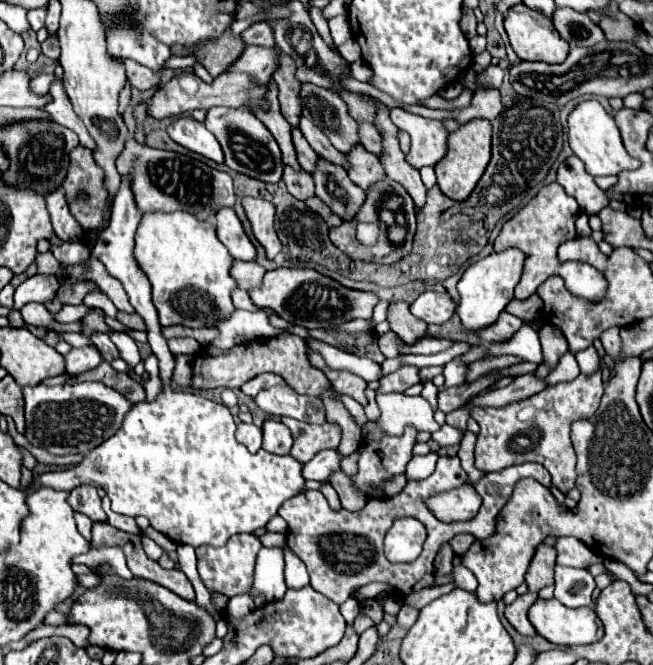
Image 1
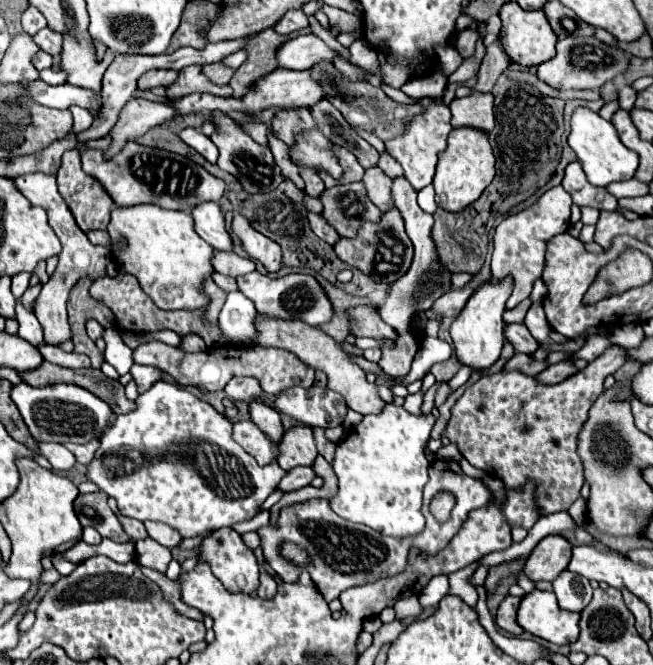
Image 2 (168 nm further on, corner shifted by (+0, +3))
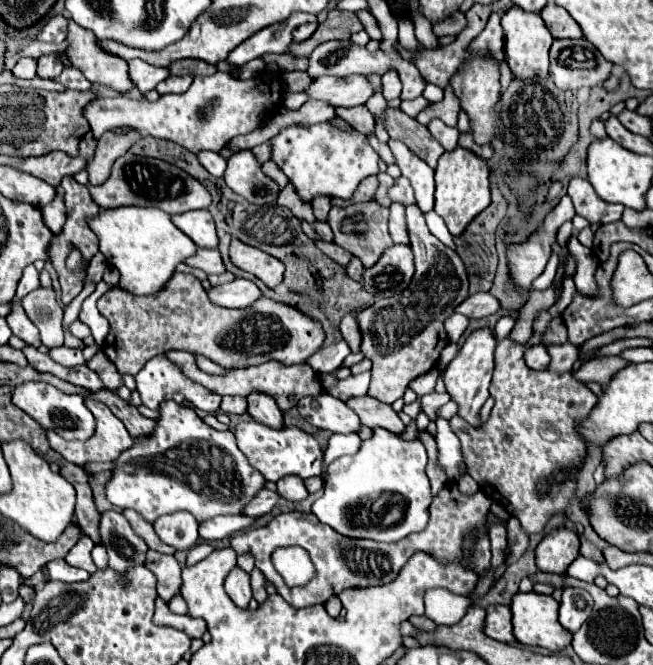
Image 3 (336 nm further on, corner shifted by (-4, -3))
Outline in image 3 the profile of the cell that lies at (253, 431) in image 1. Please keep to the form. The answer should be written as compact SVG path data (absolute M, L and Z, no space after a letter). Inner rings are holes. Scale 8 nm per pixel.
M244 421L236 425L236 443L238 449L246 455L248 463L262 473L266 481L276 483L286 475L298 475L300 479L318 477L322 473L322 447L312 433L302 431L300 427L282 427L272 429L256 421Z

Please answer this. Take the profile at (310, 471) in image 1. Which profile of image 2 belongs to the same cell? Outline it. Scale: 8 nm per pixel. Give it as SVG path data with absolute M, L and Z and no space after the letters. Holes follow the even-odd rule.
M300 465L288 471L288 475L282 479L282 485L278 485L278 489L282 491L296 491L300 487L306 487L312 483L312 479L316 477L314 467L310 465Z

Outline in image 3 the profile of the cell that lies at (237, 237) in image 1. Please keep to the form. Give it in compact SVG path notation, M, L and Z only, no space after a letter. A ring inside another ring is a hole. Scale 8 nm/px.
M202 209L202 211L188 211L180 215L172 215L174 225L186 233L198 247L218 247L218 237L216 237L216 227L212 215Z

